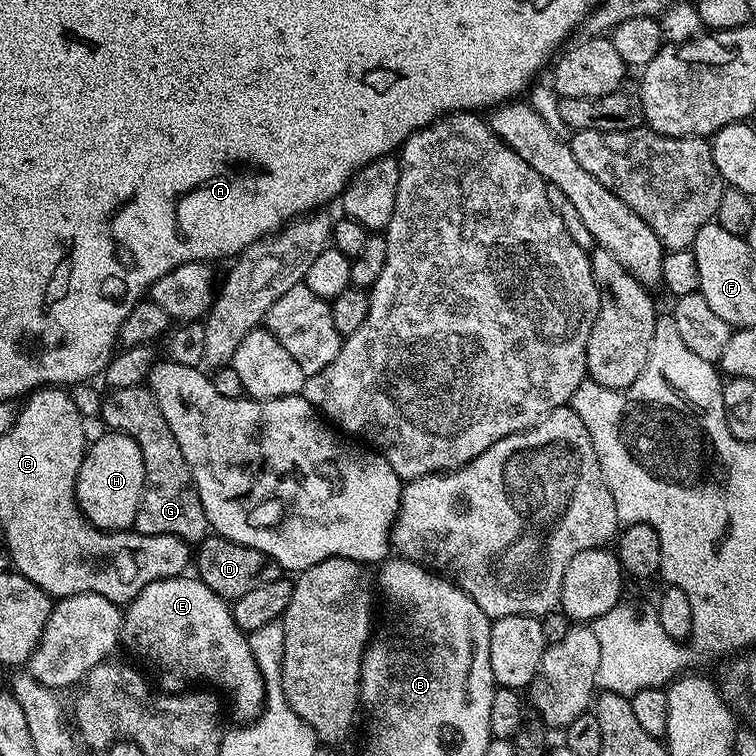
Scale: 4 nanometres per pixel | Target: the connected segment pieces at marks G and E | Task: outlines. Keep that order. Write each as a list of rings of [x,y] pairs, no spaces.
[[[144,386],[113,388],[107,394],[109,396],[100,404],[103,427],[125,432],[138,442],[138,450],[142,450],[144,498],[136,515],[135,531],[144,536],[177,536],[189,546],[199,545],[210,532],[206,510],[190,466],[186,466],[186,458],[174,438],[174,430],[166,426],[166,418],[162,418],[162,410],[158,410],[156,397]]]
[[[181,574],[158,582],[150,582],[122,612],[122,644],[137,652],[156,668],[161,668],[161,689],[171,693],[181,691],[187,680],[209,680],[213,689],[221,688],[232,703],[232,712],[240,722],[251,722],[264,709],[264,683],[254,662],[254,654],[248,645],[248,637],[234,622],[229,601],[222,599],[210,586],[206,586],[195,575]]]

